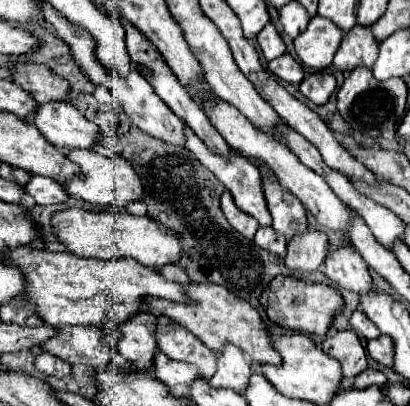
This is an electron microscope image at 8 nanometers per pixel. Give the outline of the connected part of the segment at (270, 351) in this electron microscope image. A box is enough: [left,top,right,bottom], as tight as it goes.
[147,282,281,366]

